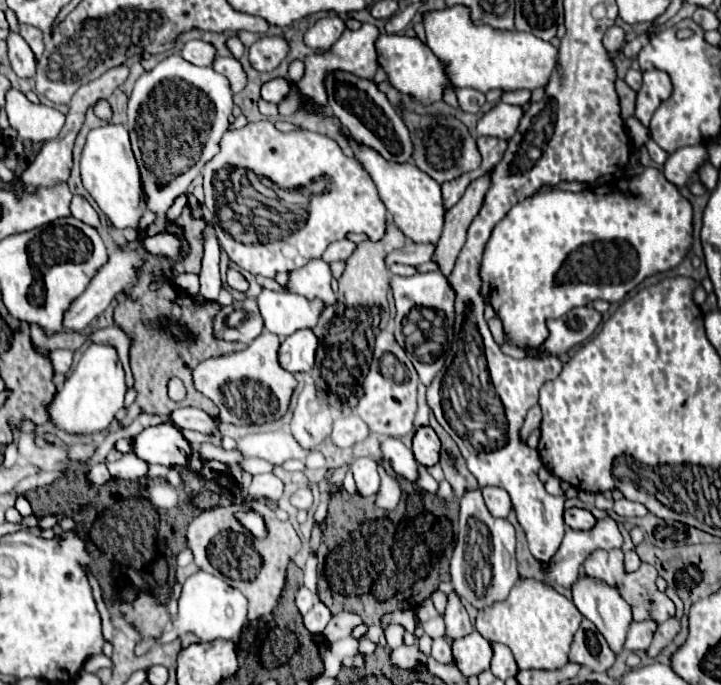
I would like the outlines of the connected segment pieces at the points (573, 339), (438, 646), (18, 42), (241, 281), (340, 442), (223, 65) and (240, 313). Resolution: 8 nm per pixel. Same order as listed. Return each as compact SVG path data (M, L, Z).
M575 307L573 311L565 313L561 319L549 321L549 339L539 347L545 355L561 355L571 347L583 343L593 335L593 331L601 323L601 313L593 307Z
M433 639L433 649L431 649L431 657L443 665L453 663L453 653L451 653L451 645L445 639Z
M9 31L7 47L9 47L9 61L11 61L13 71L19 77L33 77L35 75L35 55L31 47L27 45L27 41L19 33Z
M227 271L227 285L231 287L231 289L235 289L235 291L241 291L241 293L245 293L247 289L249 289L249 283L247 283L247 279L239 273L239 271Z
M351 415L347 419L339 419L333 423L331 441L333 441L333 445L337 445L341 449L353 447L355 443L359 443L367 437L369 437L369 429L365 427L365 423L357 415Z
M215 57L215 61L213 61L211 67L217 73L221 73L221 75L225 75L229 79L233 93L239 93L245 87L247 75L245 75L241 63L235 57Z
M255 299L233 303L231 309L221 307L213 319L213 335L231 343L251 343L263 331L261 313Z

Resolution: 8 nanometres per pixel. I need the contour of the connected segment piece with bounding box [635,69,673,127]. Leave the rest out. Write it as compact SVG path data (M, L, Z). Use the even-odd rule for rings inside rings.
M651 69L643 71L643 85L637 93L637 105L635 105L635 117L647 127L651 121L653 111L671 95L671 81L665 71Z

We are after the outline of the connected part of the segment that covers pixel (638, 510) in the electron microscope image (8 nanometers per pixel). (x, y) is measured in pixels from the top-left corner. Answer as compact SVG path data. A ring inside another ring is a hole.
M619 499L613 503L613 511L621 517L643 517L647 515L647 509L637 503L637 501L629 501L629 499Z

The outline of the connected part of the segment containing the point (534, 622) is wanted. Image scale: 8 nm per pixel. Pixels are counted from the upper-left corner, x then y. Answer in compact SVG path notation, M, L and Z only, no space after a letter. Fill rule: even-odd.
M519 579L505 601L477 611L475 629L489 641L507 645L519 669L557 669L567 663L569 647L583 615L571 599L537 579Z

